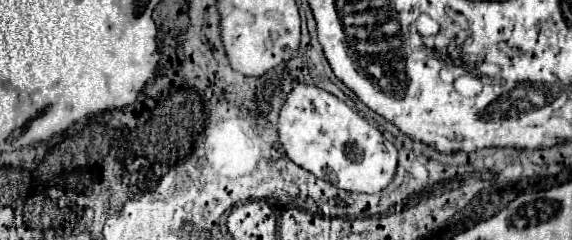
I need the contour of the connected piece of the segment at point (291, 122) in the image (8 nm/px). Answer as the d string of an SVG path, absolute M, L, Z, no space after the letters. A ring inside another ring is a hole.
M292 81L292 89L278 115L278 137L286 155L296 165L346 191L378 193L396 173L396 147L344 101L316 85ZM350 147L356 153L350 153Z

